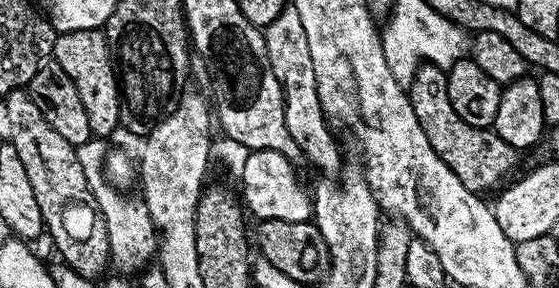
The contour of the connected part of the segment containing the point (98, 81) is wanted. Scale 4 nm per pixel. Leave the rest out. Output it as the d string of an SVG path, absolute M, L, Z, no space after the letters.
M102 29L82 30L59 34L55 39L53 60L65 68L69 80L77 87L81 95L81 105L89 116L89 128L96 139L110 139L110 134L120 129L121 108L123 99L117 77L117 66L111 56L106 33Z

